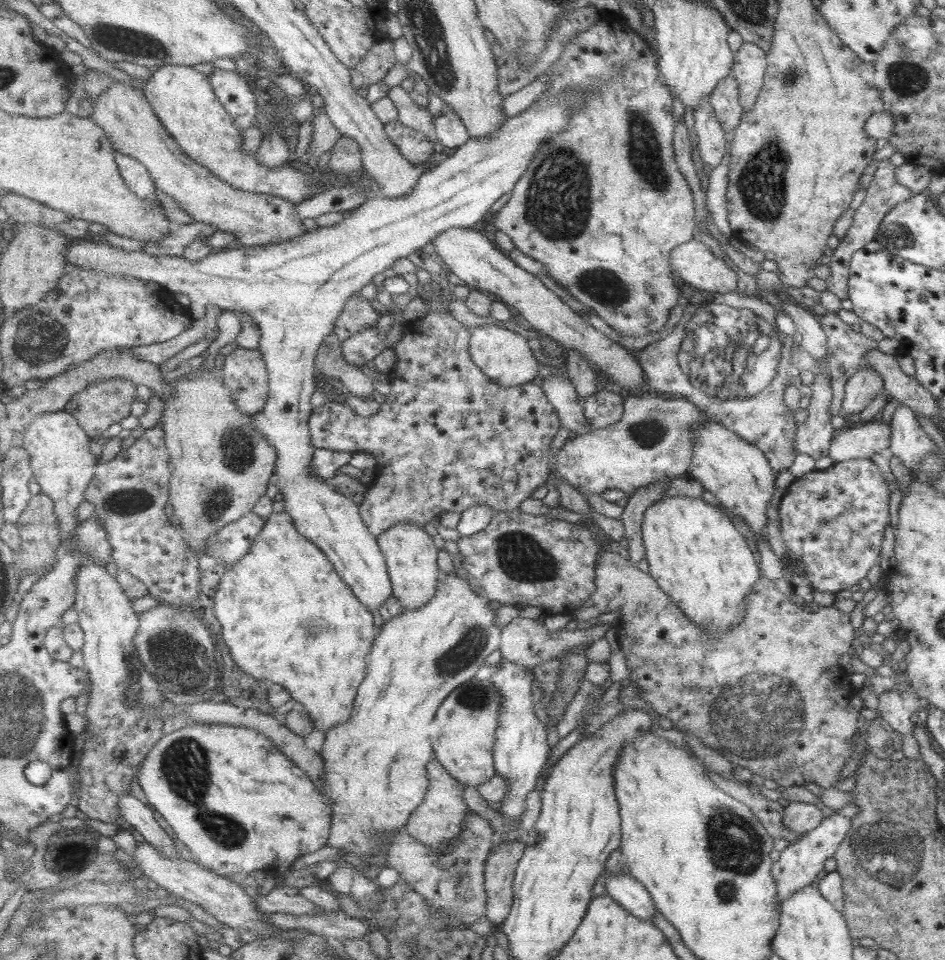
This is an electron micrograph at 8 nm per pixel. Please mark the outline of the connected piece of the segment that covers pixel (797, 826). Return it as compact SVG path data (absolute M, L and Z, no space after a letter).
M803 800L787 802L784 803L782 825L788 831L804 834L817 828L827 813L818 809L816 803L804 803Z

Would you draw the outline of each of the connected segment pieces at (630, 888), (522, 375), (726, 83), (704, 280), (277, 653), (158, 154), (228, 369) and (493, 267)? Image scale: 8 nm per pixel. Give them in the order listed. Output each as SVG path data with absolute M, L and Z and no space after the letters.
M609 869L603 877L608 895L625 905L634 916L641 917L642 920L655 920L660 910L652 894L638 878L612 873Z
M496 323L476 327L470 352L473 360L489 374L490 379L502 386L526 385L534 382L540 374L540 362L528 344L528 338L513 332L512 328L503 328Z
M732 71L709 94L710 104L714 107L714 114L722 130L733 132L744 117L744 109L740 103L740 89Z
M698 240L675 248L671 261L684 281L703 291L729 293L737 290L736 272Z
M288 511L274 513L267 519L250 554L224 575L215 606L236 662L260 680L286 685L296 702L306 706L324 734L353 718L358 688L370 672L368 658L379 636L374 614L336 570L322 548L298 530Z
M117 80L110 87L110 90L107 90L97 100L92 118L99 125L102 125L102 128L106 129L117 151L141 160L152 173L157 186L178 200L198 222L214 224L220 231L236 233L239 238L238 245L258 247L270 243L281 243L290 239L296 239L297 236L308 232L306 231L306 224L302 222L303 218L299 212L299 205L296 202L290 202L290 200L274 194L260 194L259 192L250 192L249 190L236 188L233 184L222 180L212 168L208 168L206 165L194 160L181 147L177 138L166 128L144 90Z
M238 347L233 353L226 355L224 366L220 373L222 380L235 392L234 398L238 402L242 413L254 416L266 409L272 391L269 366L265 362L265 356L260 350Z
M451 228L435 240L434 246L449 270L464 280L470 288L500 296L502 301L517 308L537 331L557 341L565 351L576 349L584 353L586 359L596 365L600 375L610 377L614 384L622 388L623 393L642 395L650 392L649 385L644 386L646 372L640 364L640 359L636 358L631 350L594 328L590 321L584 320L582 313L572 310L537 275L516 264L508 253L494 245L488 236L473 229Z

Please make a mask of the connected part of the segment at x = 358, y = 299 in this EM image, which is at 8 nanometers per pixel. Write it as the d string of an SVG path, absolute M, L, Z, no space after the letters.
M361 293L354 295L337 323L335 334L343 342L349 340L349 338L364 332L367 328L378 326L382 315L374 308L372 300L368 300Z

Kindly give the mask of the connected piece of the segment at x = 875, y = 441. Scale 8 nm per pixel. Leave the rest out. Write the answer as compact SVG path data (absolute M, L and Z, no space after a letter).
M884 421L848 425L837 431L829 448L829 457L834 463L852 459L870 459L876 453L885 453L890 444L891 428Z

